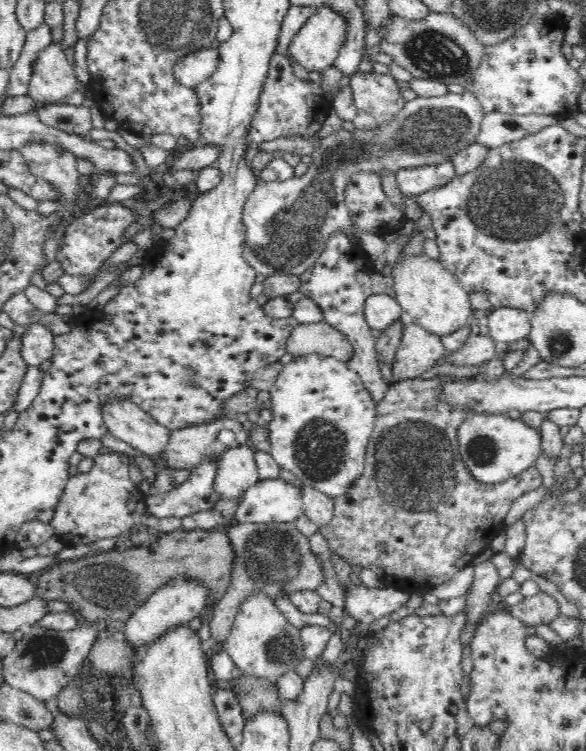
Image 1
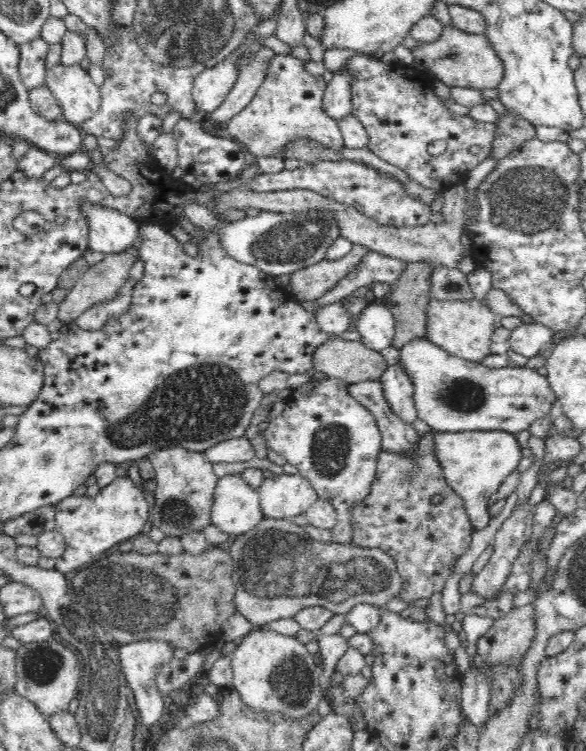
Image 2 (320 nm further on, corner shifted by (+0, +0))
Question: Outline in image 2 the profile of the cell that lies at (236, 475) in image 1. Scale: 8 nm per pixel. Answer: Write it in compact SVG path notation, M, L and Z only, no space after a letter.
M241 473L219 478L212 504L212 524L233 539L258 526L264 518L257 490L241 477Z

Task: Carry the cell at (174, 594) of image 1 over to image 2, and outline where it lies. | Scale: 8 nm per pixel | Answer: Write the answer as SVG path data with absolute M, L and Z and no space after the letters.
M142 640L140 642L118 645L116 648L119 651L118 655L125 682L133 690L142 724L146 724L146 726L156 724L160 720L162 708L164 708L164 698L162 698L164 694L160 694L160 691L158 691L156 678L162 665L173 658L173 646L163 640Z

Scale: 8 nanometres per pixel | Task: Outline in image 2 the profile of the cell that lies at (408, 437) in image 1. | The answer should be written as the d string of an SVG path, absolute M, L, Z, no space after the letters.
M418 432L423 442L419 460L382 451L371 491L353 507L351 516L356 545L379 548L394 558L405 582L400 598L406 604L419 598L428 599L442 590L454 565L470 548L475 531L463 498L450 488L431 452L436 433Z

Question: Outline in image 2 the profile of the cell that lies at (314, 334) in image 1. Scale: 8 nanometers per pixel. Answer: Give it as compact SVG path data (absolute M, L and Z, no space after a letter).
M331 336L316 350L312 364L316 371L349 384L379 380L388 368L380 352L371 350L362 342L342 340L336 336Z

